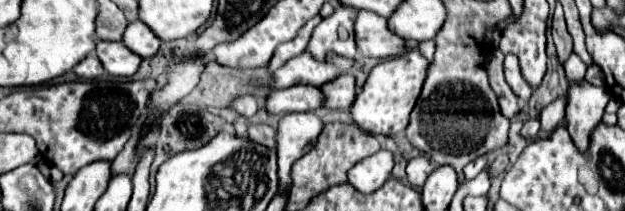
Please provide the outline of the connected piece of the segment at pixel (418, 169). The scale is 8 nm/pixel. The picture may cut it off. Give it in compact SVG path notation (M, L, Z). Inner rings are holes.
M419 155L419 157L411 159L409 165L407 165L407 179L409 179L409 183L415 189L421 189L423 183L425 183L425 179L435 171L435 167L437 165L431 159L427 159L425 155Z

